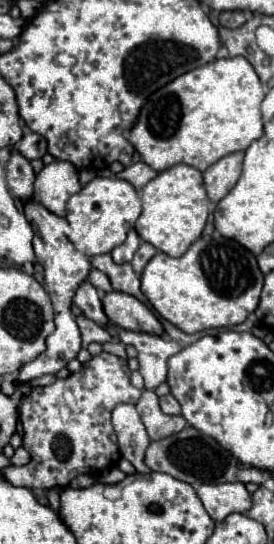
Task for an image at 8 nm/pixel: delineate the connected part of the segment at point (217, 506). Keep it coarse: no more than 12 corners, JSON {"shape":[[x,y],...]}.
{"shape":[[241,482],[203,484],[197,490],[207,514],[221,522],[251,508]]}

